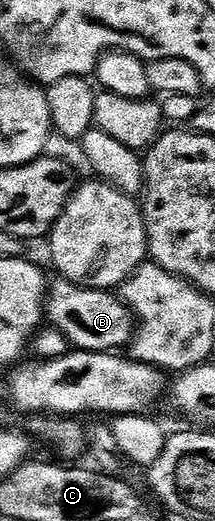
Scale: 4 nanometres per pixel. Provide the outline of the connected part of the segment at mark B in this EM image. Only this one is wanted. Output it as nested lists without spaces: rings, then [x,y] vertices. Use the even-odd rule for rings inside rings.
[[[56,280],[51,283],[46,299],[46,318],[55,329],[64,334],[69,347],[90,352],[120,352],[131,343],[134,333],[134,315],[132,309],[124,305],[123,297],[107,290],[91,290],[85,286],[75,286],[73,282]]]

